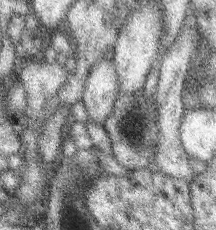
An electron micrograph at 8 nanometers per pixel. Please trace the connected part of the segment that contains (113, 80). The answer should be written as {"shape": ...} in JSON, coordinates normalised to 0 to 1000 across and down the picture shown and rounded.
{"shape":[[[500,248],[463,257],[412,304],[370,430],[394,457],[407,517],[481,543],[486,522],[523,483],[551,400],[551,348],[528,265]]]}

